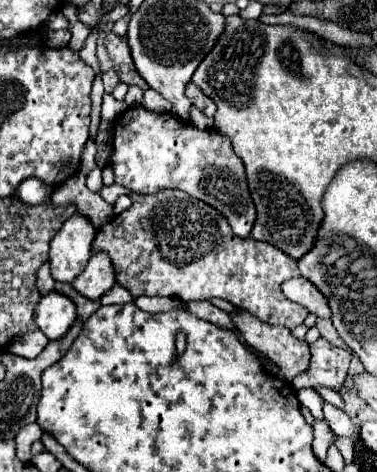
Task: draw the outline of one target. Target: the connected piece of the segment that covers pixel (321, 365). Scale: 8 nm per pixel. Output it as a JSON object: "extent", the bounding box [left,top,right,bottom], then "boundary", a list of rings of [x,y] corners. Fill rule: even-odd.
{"extent":[292,337,352,393],"boundary":[[[322,337],[310,345],[310,351],[312,351],[310,367],[304,373],[296,375],[292,385],[296,385],[296,389],[318,385],[340,393],[348,375],[352,351],[336,347],[330,341],[324,341]]]}

